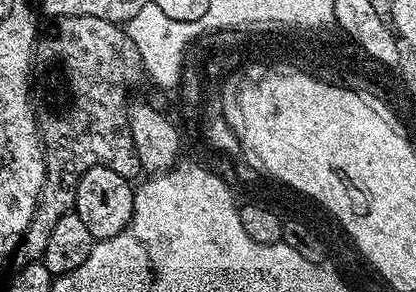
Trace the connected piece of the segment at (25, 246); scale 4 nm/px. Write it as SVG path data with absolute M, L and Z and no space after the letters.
M64 16L63 18L53 19L49 23L51 26L41 31L38 36L38 41L34 47L34 56L32 59L32 70L36 75L36 86L38 86L42 91L37 91L36 98L36 117L38 120L38 133L42 135L42 150L46 153L46 175L44 176L44 184L42 185L42 197L36 204L36 212L32 212L32 220L28 224L28 228L24 232L24 236L18 242L18 248L16 251L16 258L19 258L19 263L25 264L27 262L41 262L44 256L44 248L48 248L48 239L52 237L52 231L56 228L56 223L60 220L60 216L71 213L74 208L74 201L76 200L76 188L80 184L80 176L84 176L84 172L88 172L88 168L96 168L97 166L103 166L104 168L112 168L112 172L120 172L120 176L124 176L128 179L133 179L135 177L134 173L139 173L142 170L142 165L140 164L140 156L136 156L136 144L132 144L132 132L130 131L130 124L128 121L128 103L131 101L132 95L130 95L130 89L137 84L138 81L143 81L144 71L142 69L142 61L140 60L140 52L136 52L136 44L132 44L132 40L128 35L126 35L125 29L117 22L109 22L108 20L100 20L100 16Z

